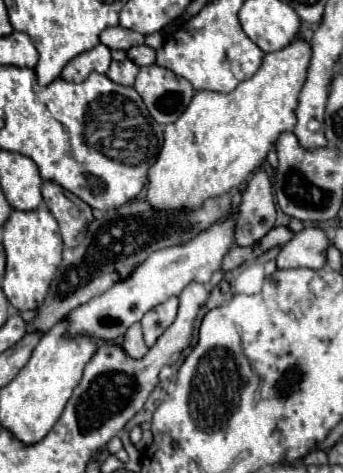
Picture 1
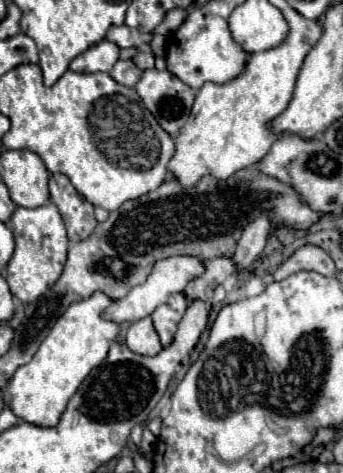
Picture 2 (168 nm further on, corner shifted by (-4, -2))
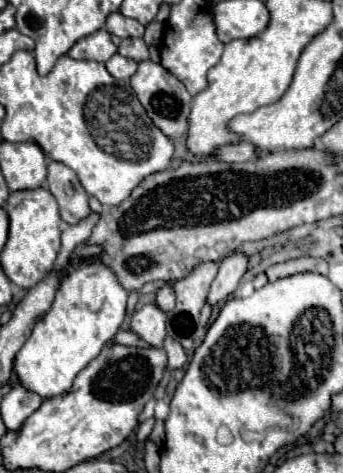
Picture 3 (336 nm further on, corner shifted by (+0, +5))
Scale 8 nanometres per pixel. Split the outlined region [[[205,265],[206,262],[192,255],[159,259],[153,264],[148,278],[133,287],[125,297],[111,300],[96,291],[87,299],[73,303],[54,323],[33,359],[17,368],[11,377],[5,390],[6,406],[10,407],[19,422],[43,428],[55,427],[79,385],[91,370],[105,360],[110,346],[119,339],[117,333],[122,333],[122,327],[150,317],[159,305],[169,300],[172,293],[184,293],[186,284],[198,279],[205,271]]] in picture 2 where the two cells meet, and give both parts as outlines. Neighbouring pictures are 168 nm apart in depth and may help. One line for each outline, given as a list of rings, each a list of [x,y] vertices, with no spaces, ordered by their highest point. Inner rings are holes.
[[[174,255],[172,258],[159,259],[153,264],[151,273],[143,283],[133,287],[133,290],[130,290],[125,297],[112,300],[111,305],[103,310],[102,318],[123,327],[150,317],[159,305],[169,300],[172,293],[184,293],[186,284],[189,284],[190,280],[198,279],[198,276],[205,271],[205,265],[206,262],[194,258],[192,255]]]
[[[96,291],[87,299],[73,303],[54,323],[33,359],[17,368],[7,384],[5,400],[19,422],[43,428],[59,423],[69,399],[91,370],[105,360],[110,346],[119,339],[117,333],[122,333],[117,323],[102,318],[103,310],[111,302],[107,295]]]

